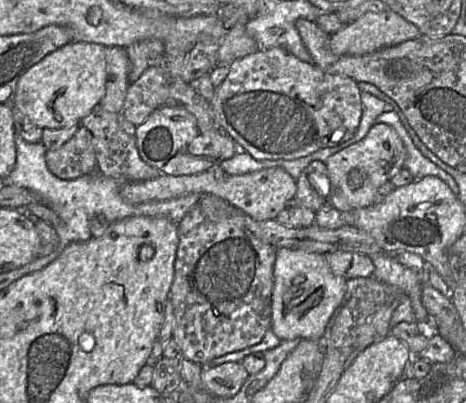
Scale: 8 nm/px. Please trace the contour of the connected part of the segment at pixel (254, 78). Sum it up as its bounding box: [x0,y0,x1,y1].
[210,48,362,160]

